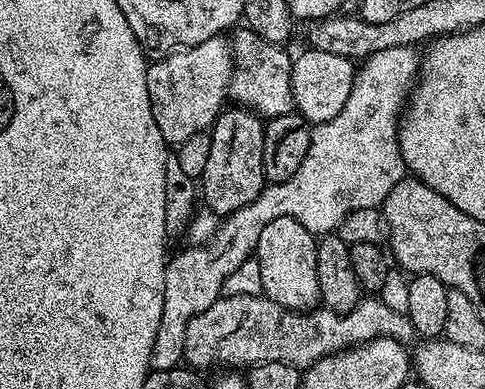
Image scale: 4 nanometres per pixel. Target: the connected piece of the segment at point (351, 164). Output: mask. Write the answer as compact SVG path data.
M394 46L390 50L378 50L378 54L365 56L355 69L350 86L350 98L346 98L346 106L342 106L342 110L338 110L338 114L334 114L330 122L322 122L313 127L310 134L310 150L306 150L306 158L302 158L298 174L286 178L286 182L265 186L258 194L258 198L254 198L254 202L242 206L242 210L227 217L208 240L195 246L188 246L185 252L180 252L177 256L175 253L165 263L162 322L158 326L158 334L154 334L154 350L150 350L152 372L170 370L183 361L186 326L190 326L190 320L202 314L202 310L206 310L215 300L220 299L228 276L255 253L258 234L262 234L266 222L274 222L274 218L294 218L302 222L302 226L306 226L306 230L310 230L313 236L319 238L325 234L335 233L346 218L346 214L354 214L354 210L380 208L386 194L390 194L390 190L394 190L398 182L406 179L406 169L400 149L400 115L406 107L410 89L417 79L421 64L421 53L415 47Z

